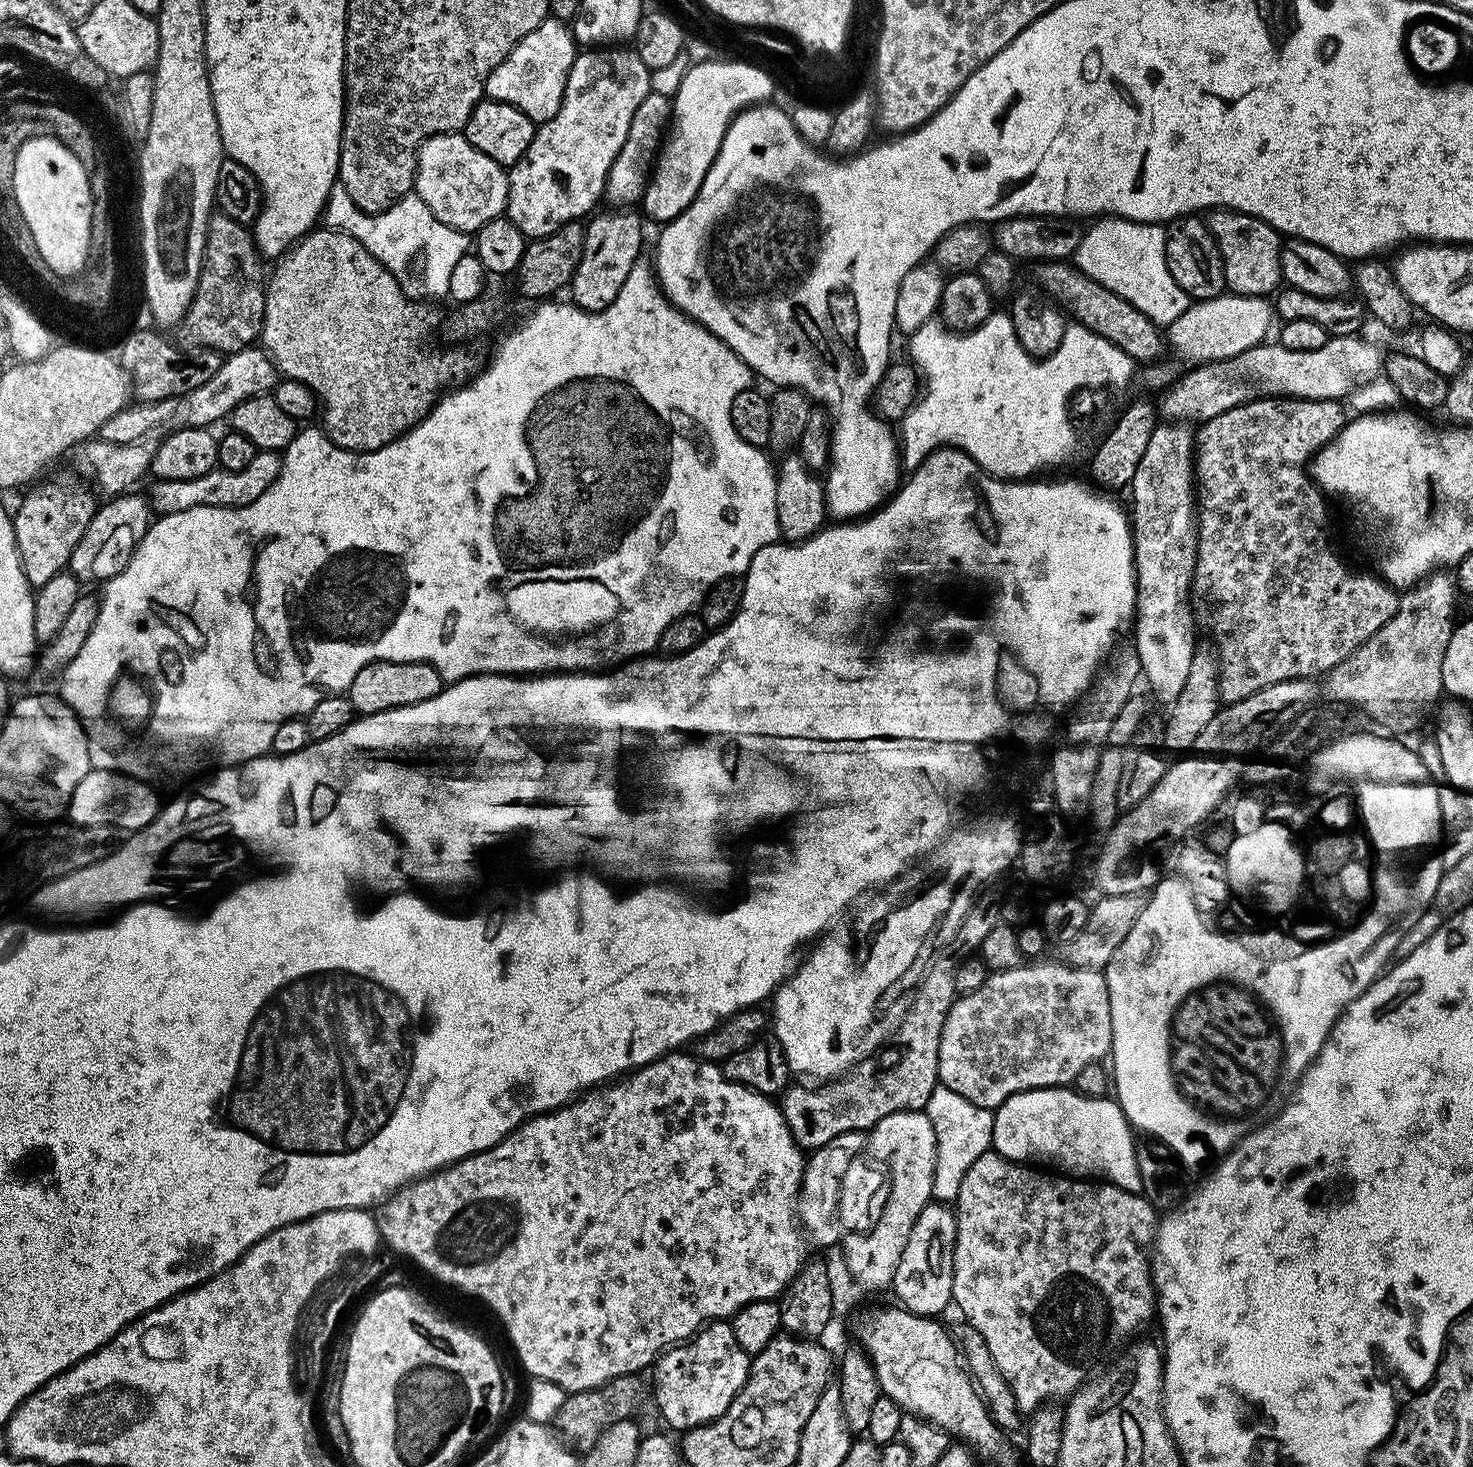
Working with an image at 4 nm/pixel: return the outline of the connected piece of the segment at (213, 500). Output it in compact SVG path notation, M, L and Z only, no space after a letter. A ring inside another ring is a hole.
M257 451L254 462L246 470L226 470L217 467L212 472L202 474L202 478L189 480L156 480L153 483L150 507L153 513L169 516L175 512L185 512L194 506L214 506L215 508L241 508L266 494L280 473L281 453Z

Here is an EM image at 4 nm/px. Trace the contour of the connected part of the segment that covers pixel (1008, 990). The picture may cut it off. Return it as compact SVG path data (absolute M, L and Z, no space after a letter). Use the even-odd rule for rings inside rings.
M1048 960L1045 964L1036 964L1040 962L1028 962L1023 966L1017 966L1015 968L1008 968L1004 972L992 972L989 974L985 981L982 982L982 986L974 990L972 993L966 993L964 995L957 995L956 1001L950 1006L950 1014L946 1014L946 1026L942 1026L942 1042L938 1042L938 1074L940 1075L939 1083L943 1087L954 1090L954 1094L962 1094L962 1098L966 1098L970 1102L974 1102L974 1106L982 1106L983 1108L997 1109L1000 1104L1006 1102L1012 1095L1016 1095L1019 1092L1024 1091L1036 1091L1039 1088L1062 1088L1065 1086L1075 1085L1078 1074L1081 1073L1086 1066L1090 1066L1091 1063L1101 1063L1112 1051L1112 1023L1110 1022L1110 994L1108 993L1108 987L1106 986L1106 978L1103 971L1095 968L1076 968L1073 964L1067 962L1059 962L1055 964L1054 961Z

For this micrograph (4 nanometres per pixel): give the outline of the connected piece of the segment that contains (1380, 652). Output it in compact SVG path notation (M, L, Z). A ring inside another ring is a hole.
M1434 572L1409 589L1398 600L1397 612L1361 647L1329 671L1323 679L1320 694L1330 702L1346 702L1359 708L1374 721L1390 730L1408 732L1417 728L1417 720L1441 691L1442 659L1454 627L1455 581L1451 575Z

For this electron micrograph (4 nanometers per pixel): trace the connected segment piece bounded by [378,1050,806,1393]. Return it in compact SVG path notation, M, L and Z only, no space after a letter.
M677 1050L677 1051L675 1051L675 1052L670 1052L670 1053L668 1053L668 1055L667 1055L667 1056L662 1056L662 1057L660 1057L660 1059L658 1059L658 1060L656 1060L656 1061L655 1061L655 1062L654 1062L654 1063L653 1063L653 1064L648 1064L648 1065L647 1065L647 1066L646 1066L646 1067L644 1067L644 1068L637 1068L637 1069L636 1069L636 1071L635 1071L635 1072L633 1072L633 1073L631 1073L631 1075L629 1075L629 1076L628 1076L628 1077L627 1077L627 1078L620 1078L620 1079L617 1079L617 1080L616 1080L616 1081L615 1081L615 1083L613 1083L613 1084L612 1084L612 1085L611 1085L611 1086L597 1086L597 1087L594 1087L594 1088L590 1088L590 1089L588 1089L588 1091L587 1091L587 1092L582 1092L582 1093L580 1093L580 1095L579 1095L579 1096L577 1096L577 1097L576 1097L576 1099L575 1099L575 1100L569 1100L569 1101L568 1101L568 1103L567 1103L567 1104L563 1104L563 1105L562 1105L562 1107L561 1107L561 1108L554 1108L554 1109L552 1109L552 1111L551 1111L551 1112L542 1112L542 1113L539 1113L539 1114L537 1114L537 1115L535 1115L535 1116L533 1116L533 1117L531 1117L531 1118L529 1118L529 1119L527 1119L527 1120L525 1120L525 1121L524 1121L524 1123L523 1123L523 1124L521 1124L521 1125L520 1125L520 1127L519 1127L519 1128L515 1128L515 1129L514 1129L514 1130L513 1130L513 1131L512 1131L512 1133L511 1133L511 1134L509 1134L509 1135L508 1135L508 1136L507 1136L507 1137L506 1137L506 1138L505 1138L505 1139L504 1139L504 1140L500 1140L500 1141L498 1141L498 1142L497 1142L497 1143L496 1143L496 1145L494 1145L494 1147L493 1147L493 1148L487 1148L487 1149L486 1149L486 1151L484 1151L484 1152L476 1152L476 1153L474 1153L474 1154L473 1154L473 1155L472 1155L472 1156L467 1156L467 1157L466 1157L466 1159L465 1159L465 1160L457 1160L457 1161L456 1161L456 1163L455 1163L455 1164L449 1164L449 1165L448 1165L448 1167L446 1167L446 1168L441 1168L441 1169L440 1169L440 1171L439 1171L439 1172L434 1172L434 1173L431 1173L431 1174L429 1174L429 1175L427 1175L427 1176L425 1176L425 1177L423 1177L423 1178L421 1178L421 1179L418 1179L418 1180L414 1180L414 1181L412 1181L412 1183L410 1183L410 1184L406 1184L406 1185L404 1185L404 1187L402 1187L402 1188L397 1188L397 1189L396 1189L396 1191L395 1191L395 1192L393 1192L393 1193L392 1193L392 1195L391 1195L391 1196L389 1196L389 1197L388 1197L388 1199L387 1199L387 1200L385 1200L385 1201L383 1201L383 1203L381 1203L381 1204L380 1204L380 1205L379 1205L379 1208L378 1208L378 1223L379 1223L379 1226L380 1226L380 1239L381 1239L381 1241L384 1241L384 1240L385 1240L385 1239L386 1239L386 1238L404 1238L404 1232L406 1232L406 1230L404 1230L404 1228L426 1228L426 1230L420 1230L420 1232L426 1232L426 1234L418 1234L418 1230L416 1230L416 1234L408 1234L408 1238L410 1238L410 1236L412 1236L412 1238L414 1238L414 1236L420 1236L420 1238L428 1238L428 1236L432 1236L432 1238L438 1238L438 1236L440 1236L440 1238L448 1238L448 1248L450 1248L450 1246L466 1246L466 1254L472 1254L472 1256L474 1256L474 1254L476 1254L476 1256L488 1256L488 1254L490 1254L490 1256L492 1256L492 1254L498 1254L498 1252L496 1252L496 1250L500 1250L500 1252L504 1252L504 1250L506 1250L506 1252L504 1252L504 1258L506 1258L506 1254L508 1254L508 1256L510 1256L510 1258L508 1258L508 1260L512 1260L512 1258L514 1258L514 1260L518 1260L518 1268L520 1268L520 1270L518 1270L518 1268L516 1268L516 1270L512 1270L512 1272L514 1272L514 1274L512 1274L512 1272L510 1272L510 1284L508 1284L508 1286L506 1286L506 1288L508 1288L508 1290L506 1290L506 1292L500 1292L500 1294L506 1294L506 1296L508 1296L508 1294L510 1294L510 1296L514 1296L514 1294L516 1294L516 1312L508 1312L508 1320L507 1320L507 1321L506 1321L506 1322L505 1322L505 1324L503 1324L503 1325L502 1325L502 1328L503 1328L503 1331L504 1331L504 1332L508 1332L508 1340L509 1340L509 1342L510 1342L510 1343L512 1343L512 1348L513 1348L513 1350L514 1350L514 1351L516 1351L516 1356L517 1356L517 1358L518 1358L518 1359L520 1359L520 1364L521 1364L521 1366L522 1366L522 1367L524 1367L524 1368L525 1368L525 1370L526 1370L526 1371L528 1371L528 1372L529 1372L529 1374L530 1374L530 1375L532 1375L532 1378L535 1378L535 1379L536 1379L536 1380L545 1380L545 1381L546 1381L546 1382L547 1382L547 1383L550 1383L550 1384L556 1384L556 1385L557 1385L557 1386L558 1386L558 1387L560 1387L560 1388L563 1388L563 1389L564 1389L564 1391L565 1391L565 1393L570 1393L570 1392L581 1392L581 1391L582 1391L582 1390L590 1390L590 1389L591 1389L591 1388L597 1388L597 1387L598 1387L598 1386L602 1386L602 1385L603 1385L603 1384L605 1384L605 1383L606 1383L606 1381L607 1381L607 1380L611 1380L611 1379L612 1379L612 1377L614 1377L614 1376L626 1376L626 1375L629 1375L629 1374L640 1374L640 1371L642 1371L642 1370L643 1370L643 1368L644 1368L644 1367L645 1367L645 1368L644 1368L644 1371L645 1371L645 1369L647 1369L647 1368L648 1368L648 1367L649 1367L649 1365L651 1365L651 1364L652 1364L652 1363L653 1363L653 1360L654 1360L654 1358L655 1358L655 1357L657 1357L657 1356L659 1356L659 1355L660 1355L660 1353L661 1353L661 1352L663 1352L663 1351L664 1351L664 1349L666 1349L666 1348L671 1348L671 1347L673 1347L673 1346L675 1346L675 1345L677 1345L677 1344L679 1344L679 1343L681 1343L681 1342L684 1342L684 1341L687 1341L687 1340L688 1340L688 1339L689 1339L689 1338L691 1338L691 1337L693 1337L693 1336L695 1336L695 1335L696 1335L696 1333L697 1333L697 1331L698 1331L698 1329L699 1329L699 1328L700 1328L700 1327L701 1327L701 1326L703 1326L703 1325L705 1325L705 1324L707 1324L707 1323L709 1323L709 1322L711 1322L711 1321L714 1321L714 1320L723 1320L723 1319L725 1319L725 1318L732 1318L732 1317L734 1317L734 1316L736 1316L736 1315L737 1315L737 1313L739 1313L739 1312L743 1312L743 1310L744 1310L744 1308L745 1308L745 1307L747 1307L747 1306L748 1306L748 1305L751 1305L751 1304L756 1304L756 1303L758 1303L758 1302L760 1302L760 1301L775 1301L775 1300L776 1300L776 1299L777 1299L777 1297L779 1297L779 1296L780 1296L780 1295L781 1295L781 1293L783 1293L783 1291L784 1291L784 1289L785 1289L785 1288L787 1288L787 1286L788 1286L788 1284L789 1284L789 1283L790 1283L790 1281L792 1281L792 1280L793 1280L793 1278L795 1278L795 1276L796 1276L796 1275L797 1275L797 1274L799 1274L799 1272L800 1272L800 1270L801 1270L801 1268L803 1268L803 1267L804 1267L804 1265L805 1265L805 1263L806 1263L806 1257L804 1257L804 1244L805 1244L805 1245L806 1245L806 1240L805 1240L805 1237L804 1237L804 1236L803 1236L803 1235L802 1235L802 1229L801 1229L801 1227L800 1227L800 1225L799 1225L799 1223L798 1223L798 1217L797 1217L797 1214L796 1214L796 1195L797 1195L797 1194L799 1194L799 1193L800 1193L800 1183L801 1183L801 1182L802 1182L802 1174L803 1174L803 1173L804 1173L804 1161L805 1161L805 1159L806 1159L806 1156L805 1156L805 1153L803 1153L803 1154L802 1154L802 1153L800 1153L800 1148L801 1148L801 1145L800 1145L800 1144L799 1144L799 1143L798 1143L798 1142L797 1142L797 1141L796 1141L796 1140L795 1140L795 1139L793 1139L793 1137L792 1137L792 1132L791 1132L791 1131L790 1131L790 1130L789 1130L789 1129L788 1129L788 1124L787 1124L787 1123L786 1123L786 1122L785 1122L785 1120L784 1120L784 1114L783 1114L783 1111L781 1111L781 1109L780 1109L780 1108L779 1108L779 1107L777 1107L777 1105L776 1105L776 1108L775 1108L775 1106L774 1106L774 1105L772 1105L772 1103L773 1103L773 1101L772 1101L772 1100L771 1100L771 1099L769 1099L769 1097L767 1097L767 1096L763 1096L763 1094L761 1094L761 1093L760 1093L760 1092L755 1092L755 1091L754 1091L754 1090L750 1090L750 1089L749 1089L749 1088L747 1088L747 1087L746 1087L746 1086L742 1086L742 1085L741 1085L741 1084L736 1084L736 1083L735 1083L735 1082L734 1082L734 1081L733 1081L733 1080L728 1080L728 1079L727 1079L727 1078L726 1078L726 1077L724 1077L724 1070L723 1070L723 1067L721 1067L721 1065L720 1065L720 1064L719 1064L719 1063L717 1063L717 1064L711 1064L711 1062L710 1062L710 1061L708 1061L708 1060L699 1060L699 1058L698 1058L698 1057L696 1057L696 1056L687 1056L687 1054L686 1054L686 1053L687 1053L687 1051L684 1051L684 1050Z

